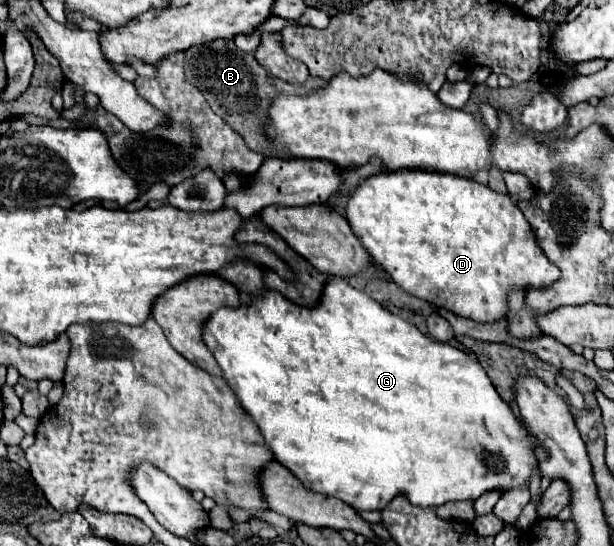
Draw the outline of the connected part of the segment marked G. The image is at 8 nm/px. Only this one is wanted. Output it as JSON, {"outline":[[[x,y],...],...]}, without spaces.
{"outline":[[[333,276],[327,282],[321,304],[313,310],[301,308],[273,290],[267,290],[263,298],[255,298],[251,306],[219,308],[207,320],[203,328],[203,338],[213,352],[217,364],[221,366],[227,384],[237,394],[243,410],[257,422],[277,462],[287,466],[305,484],[305,488],[319,494],[335,496],[345,504],[353,506],[355,510],[383,510],[395,496],[405,496],[413,506],[421,508],[435,508],[455,500],[475,500],[489,490],[507,492],[519,486],[529,486],[533,470],[539,468],[539,460],[535,456],[535,448],[539,446],[539,442],[525,430],[525,426],[513,414],[511,406],[505,404],[505,400],[497,394],[495,386],[491,384],[489,376],[477,360],[469,358],[463,350],[447,342],[443,344],[431,340],[410,322],[381,308],[381,304],[377,304],[371,296],[351,288],[343,278]]]}

